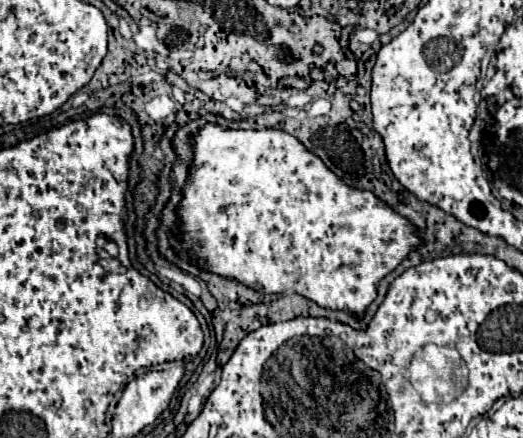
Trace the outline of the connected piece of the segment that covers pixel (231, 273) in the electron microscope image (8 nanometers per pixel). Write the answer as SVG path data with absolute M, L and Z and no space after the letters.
M207 122L203 128L199 128L193 134L191 140L193 146L193 166L189 168L185 186L183 186L183 196L179 202L179 208L175 210L177 222L173 228L173 238L177 240L175 250L179 256L185 258L187 264L197 264L201 262L201 270L209 274L223 276L227 280L235 280L247 288L253 288L261 294L283 294L287 290L301 294L307 300L313 300L321 308L329 310L347 310L353 314L355 320L363 320L367 306L377 298L377 286L379 282L391 274L413 250L419 250L425 240L423 232L411 224L405 216L397 214L393 208L389 208L385 202L381 202L371 190L357 190L345 184L343 178L339 178L333 170L325 166L325 162L309 152L295 136L283 132L281 128L263 128L263 130L233 130L233 128L223 128L219 124Z

